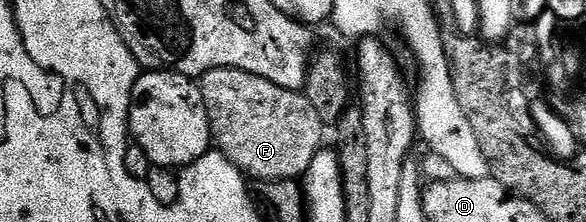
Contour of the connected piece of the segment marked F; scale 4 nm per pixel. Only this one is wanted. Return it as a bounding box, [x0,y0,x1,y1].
[198,69,326,182]

